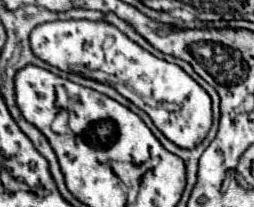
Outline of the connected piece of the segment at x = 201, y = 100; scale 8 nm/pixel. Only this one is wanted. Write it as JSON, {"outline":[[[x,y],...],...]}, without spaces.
{"outline":[[[52,21],[38,25],[29,37],[34,55],[48,57],[48,65],[112,85],[122,97],[146,111],[152,123],[182,149],[196,147],[212,127],[208,93],[178,65],[158,59],[104,21]]]}

